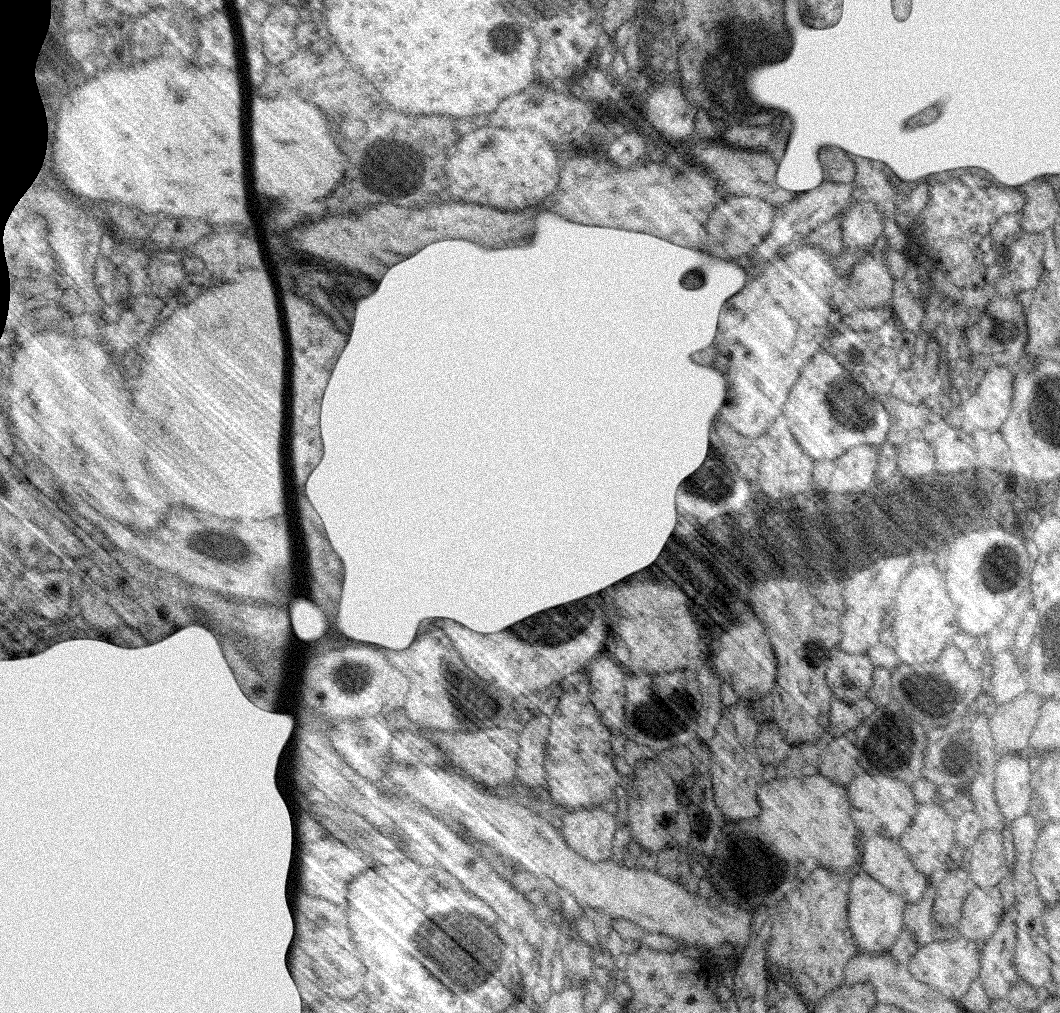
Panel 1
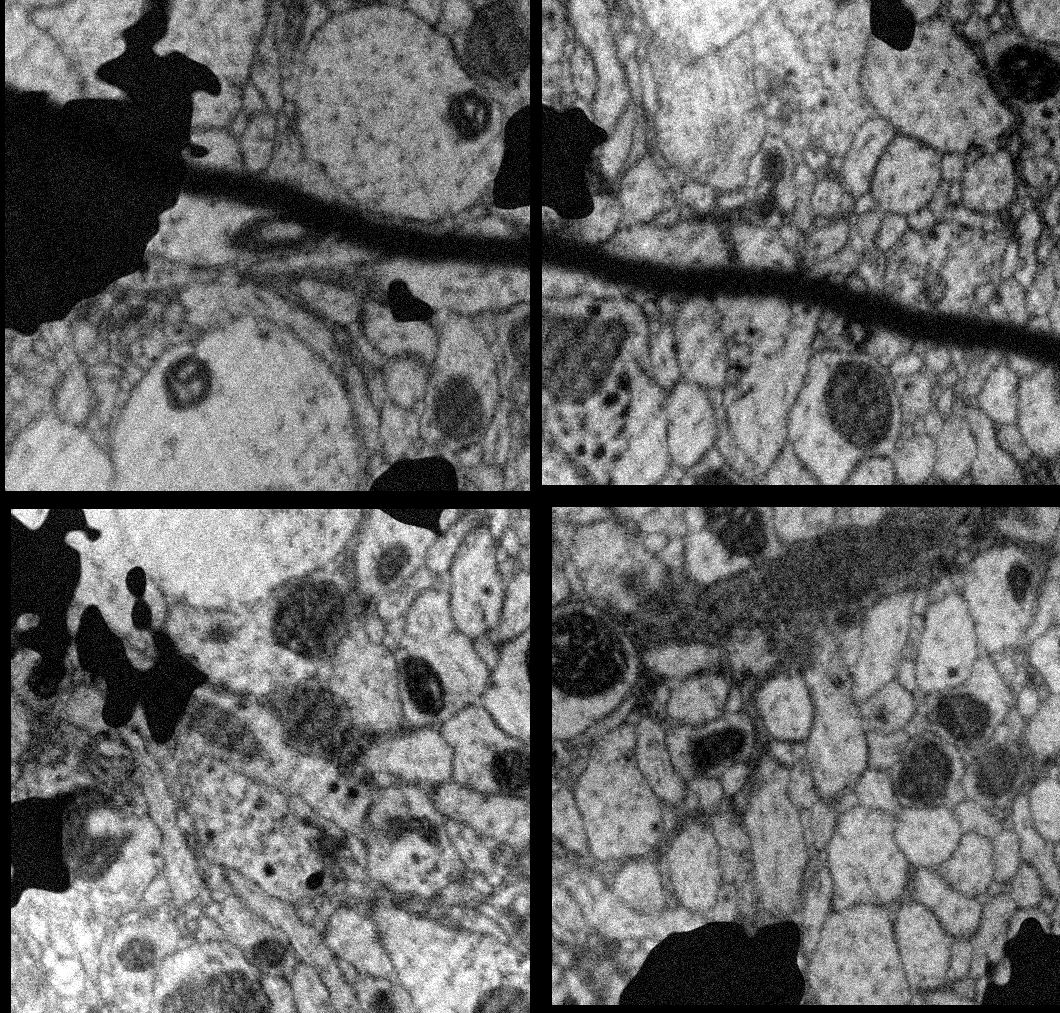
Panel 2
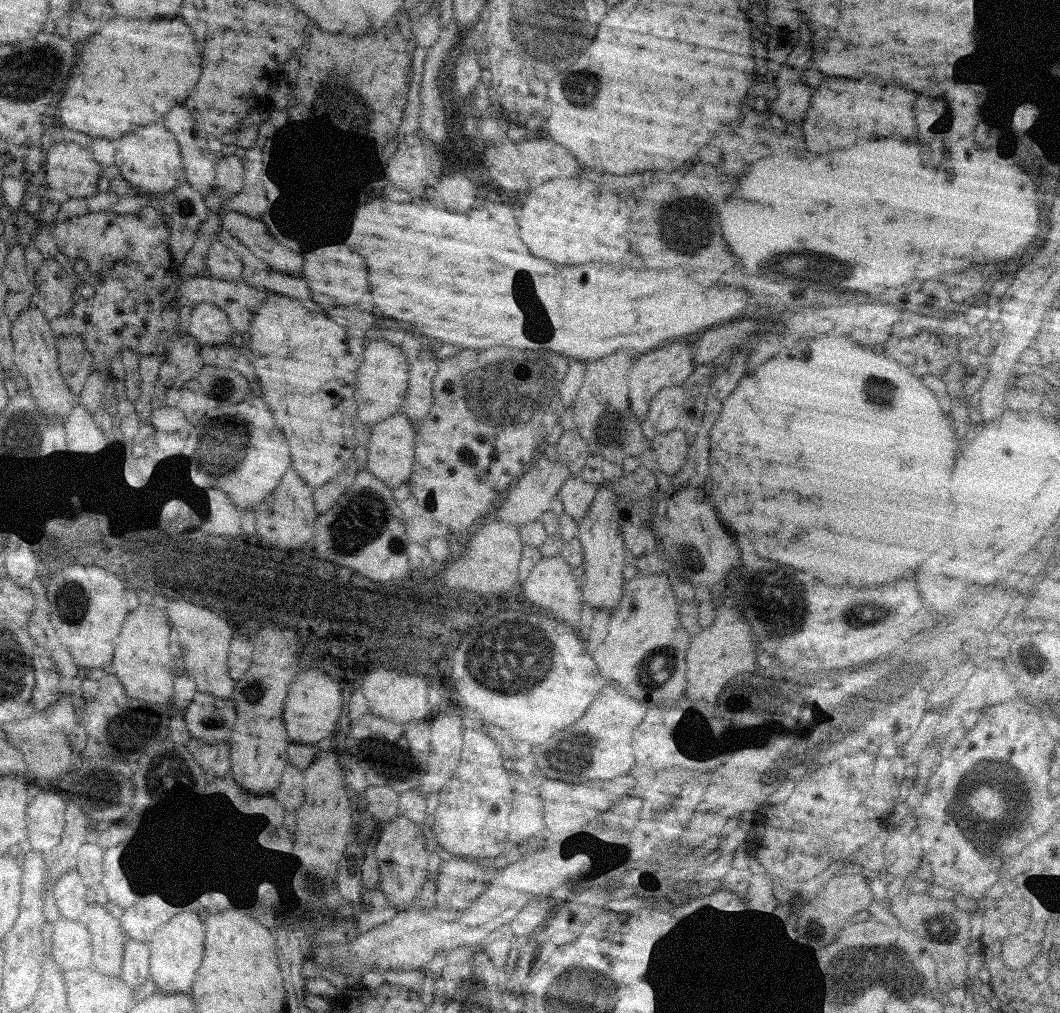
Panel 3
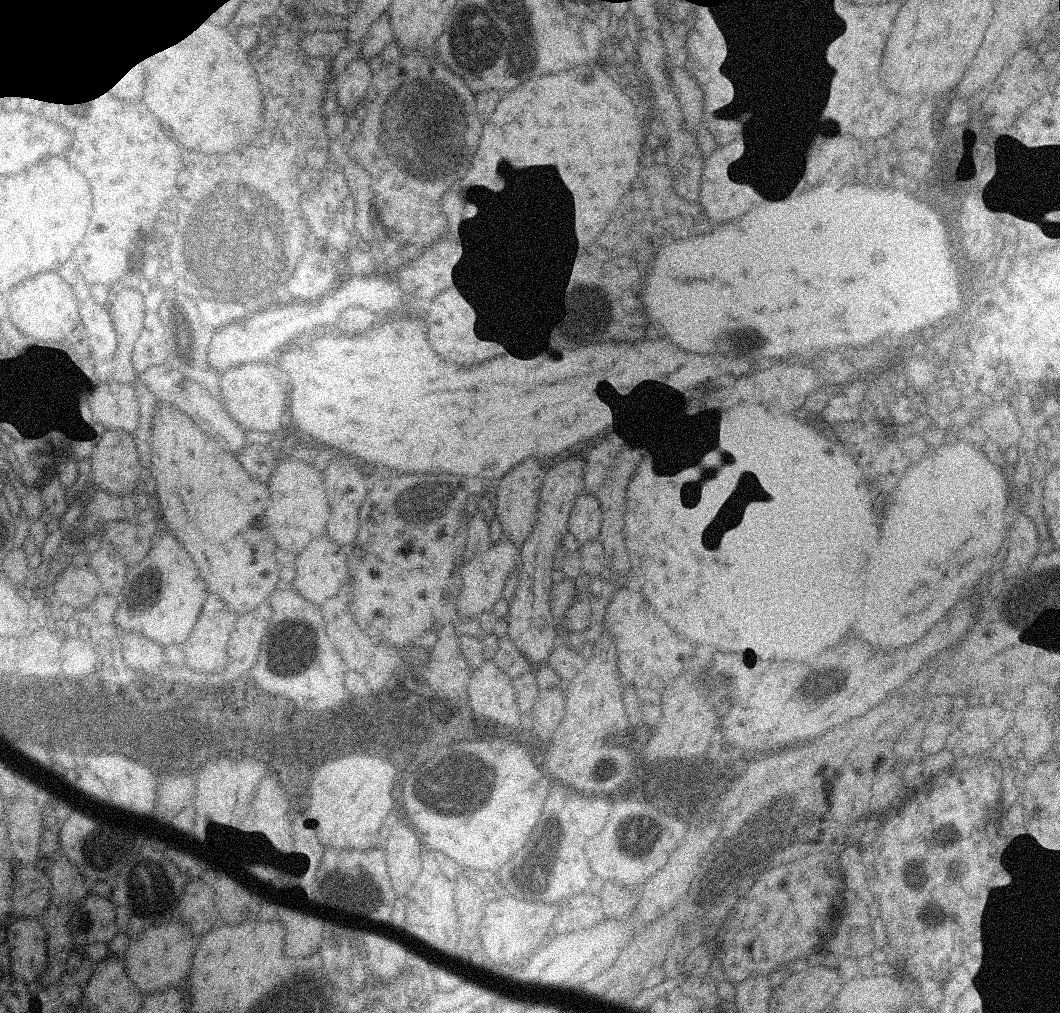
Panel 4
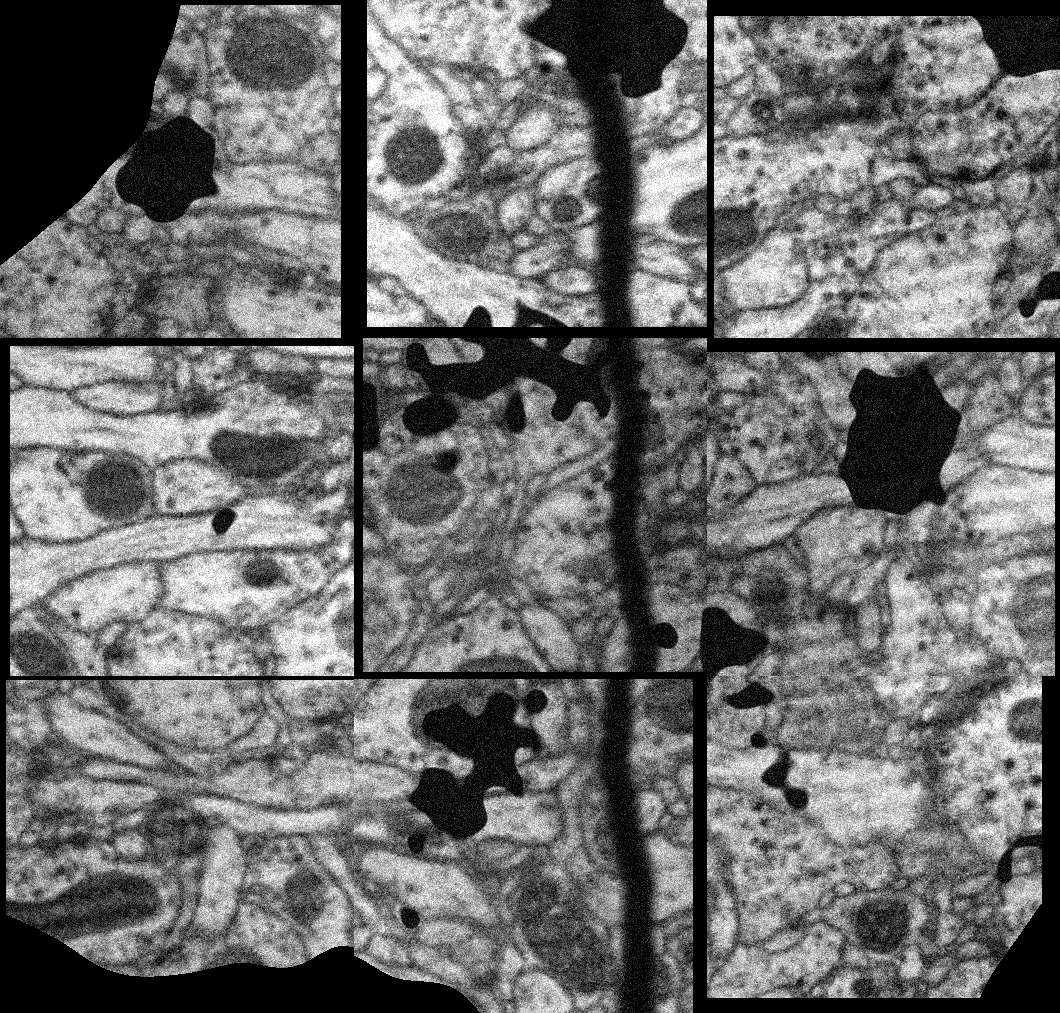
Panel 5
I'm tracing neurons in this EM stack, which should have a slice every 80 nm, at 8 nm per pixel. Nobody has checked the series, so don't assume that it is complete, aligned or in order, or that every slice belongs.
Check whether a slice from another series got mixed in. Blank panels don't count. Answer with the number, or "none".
5

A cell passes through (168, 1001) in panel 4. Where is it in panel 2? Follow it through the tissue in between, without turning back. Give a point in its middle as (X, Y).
(960, 916)

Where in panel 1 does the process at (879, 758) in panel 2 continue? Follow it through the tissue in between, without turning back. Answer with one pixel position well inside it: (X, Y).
(842, 717)

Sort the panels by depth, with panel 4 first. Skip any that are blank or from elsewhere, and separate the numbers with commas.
4, 1, 3, 2

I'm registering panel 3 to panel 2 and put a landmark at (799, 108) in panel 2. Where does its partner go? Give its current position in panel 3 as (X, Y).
(254, 95)

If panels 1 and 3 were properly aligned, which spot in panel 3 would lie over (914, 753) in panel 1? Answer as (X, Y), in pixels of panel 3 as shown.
(148, 786)

